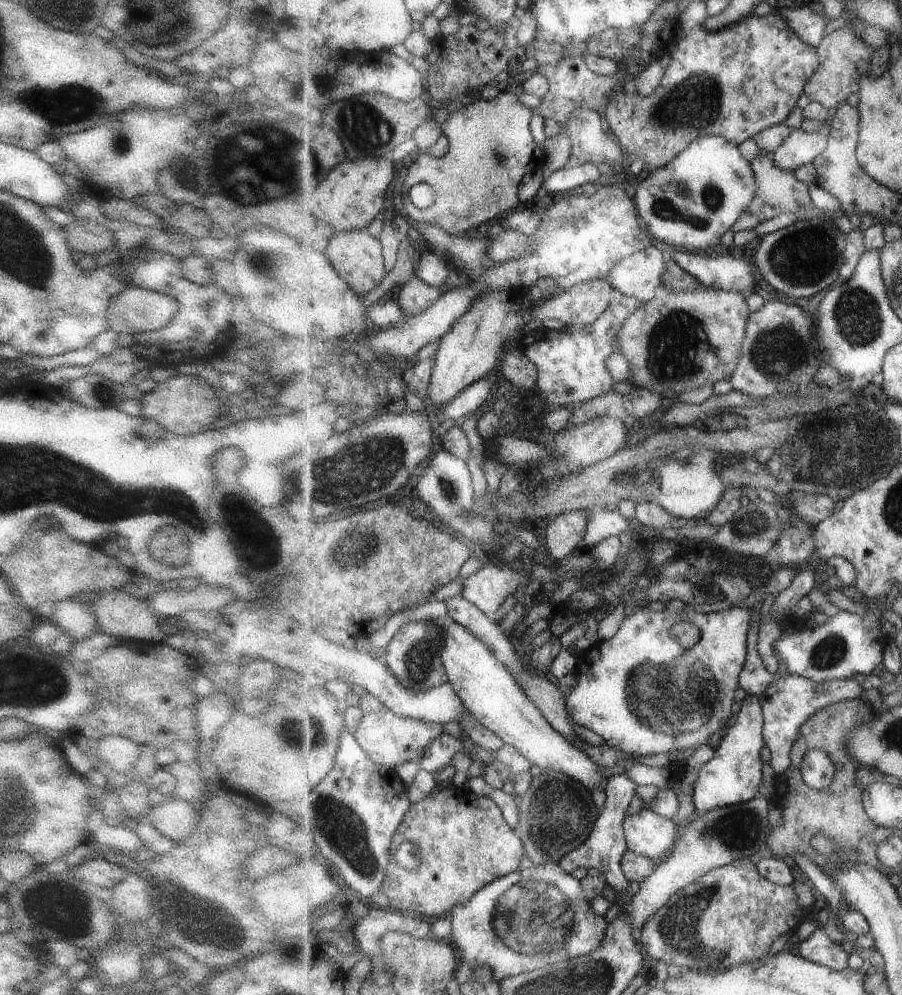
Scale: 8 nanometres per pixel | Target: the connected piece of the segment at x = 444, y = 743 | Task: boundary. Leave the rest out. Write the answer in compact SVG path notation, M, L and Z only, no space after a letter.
M441 733L420 756L418 764L427 772L436 773L445 768L465 748L465 742L457 736Z

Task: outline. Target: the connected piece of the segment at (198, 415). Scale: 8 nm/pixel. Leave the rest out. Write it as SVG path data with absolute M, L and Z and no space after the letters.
M195 374L173 375L171 378L157 383L140 398L142 415L157 421L165 430L180 437L186 437L209 428L220 418L218 390L209 386L202 377Z

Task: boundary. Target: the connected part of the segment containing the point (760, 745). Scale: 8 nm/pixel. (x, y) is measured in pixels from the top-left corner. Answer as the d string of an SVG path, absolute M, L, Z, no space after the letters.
M747 694L740 703L734 725L725 730L716 755L701 766L693 784L695 814L706 815L712 810L740 805L758 796L763 784L761 752L766 746L763 726L765 722L763 722L762 699L760 696Z

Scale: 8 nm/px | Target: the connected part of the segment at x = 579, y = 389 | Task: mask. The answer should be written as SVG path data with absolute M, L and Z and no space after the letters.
M623 295L611 301L606 312L594 324L584 326L579 331L548 330L543 326L530 331L523 338L520 348L526 357L538 366L536 395L544 399L550 407L575 407L611 392L615 380L607 370L607 358L620 350L614 337L622 328L622 324L643 304L645 302L640 302L635 297Z

